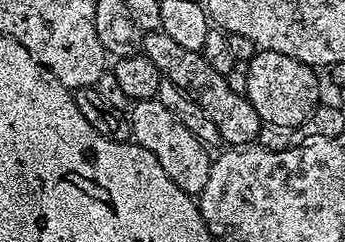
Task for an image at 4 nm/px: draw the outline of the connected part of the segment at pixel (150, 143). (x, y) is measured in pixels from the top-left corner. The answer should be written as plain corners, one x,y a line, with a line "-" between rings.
159,98
141,99
132,106
129,112
129,122
131,124
131,139
138,143
140,147
149,149
153,157
157,157
157,162
161,164
161,169
169,173
169,181
177,185
185,194
197,197
205,189
209,182
209,169
213,162
213,155
208,148
203,146
165,105
161,105

